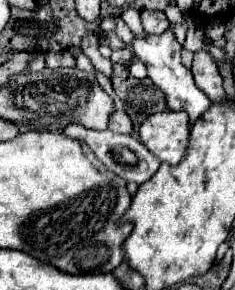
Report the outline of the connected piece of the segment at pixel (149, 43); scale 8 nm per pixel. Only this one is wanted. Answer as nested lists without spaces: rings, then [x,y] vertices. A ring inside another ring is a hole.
[[[168,27],[162,35],[146,35],[146,37],[136,35],[132,47],[134,47],[136,57],[146,65],[148,77],[152,79],[152,83],[164,93],[166,107],[170,111],[186,111],[188,119],[190,119],[190,127],[192,127],[204,115],[204,111],[210,109],[212,101],[196,87],[192,71],[182,65],[182,61],[180,61],[182,45],[176,41],[172,27]]]

